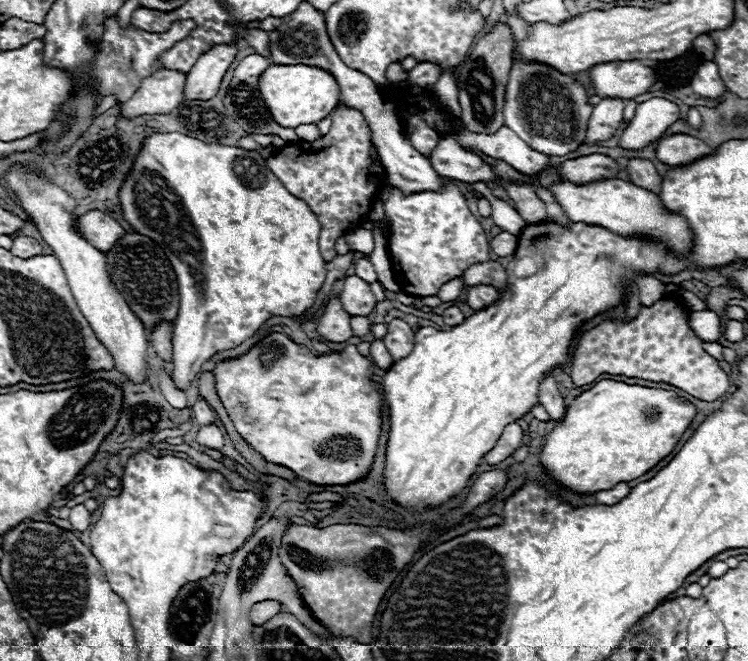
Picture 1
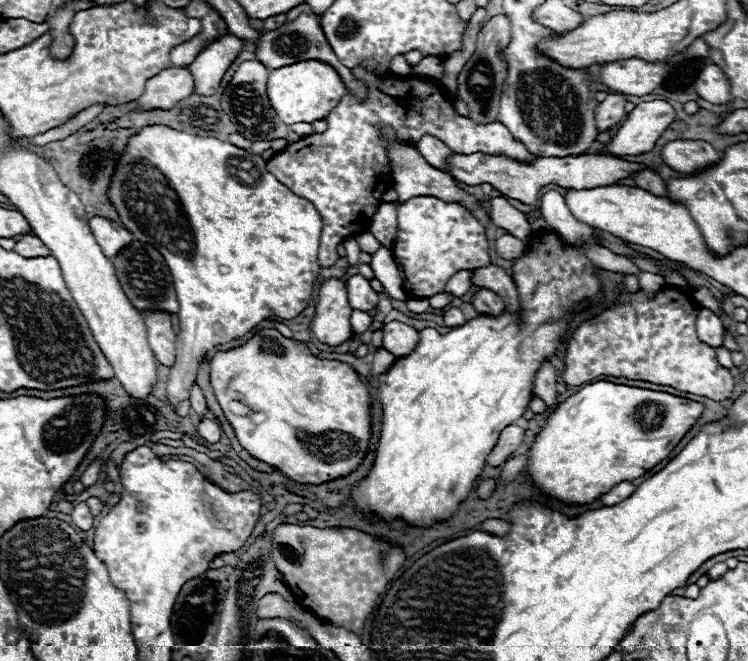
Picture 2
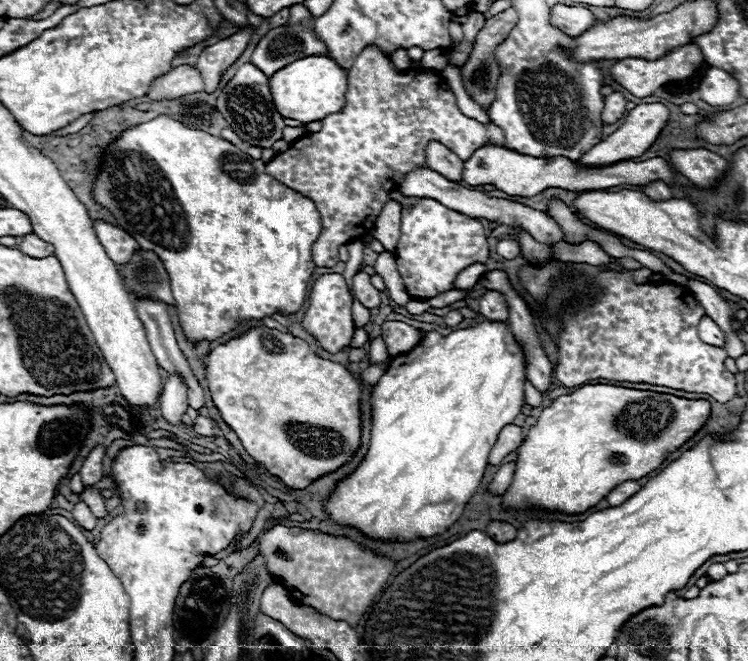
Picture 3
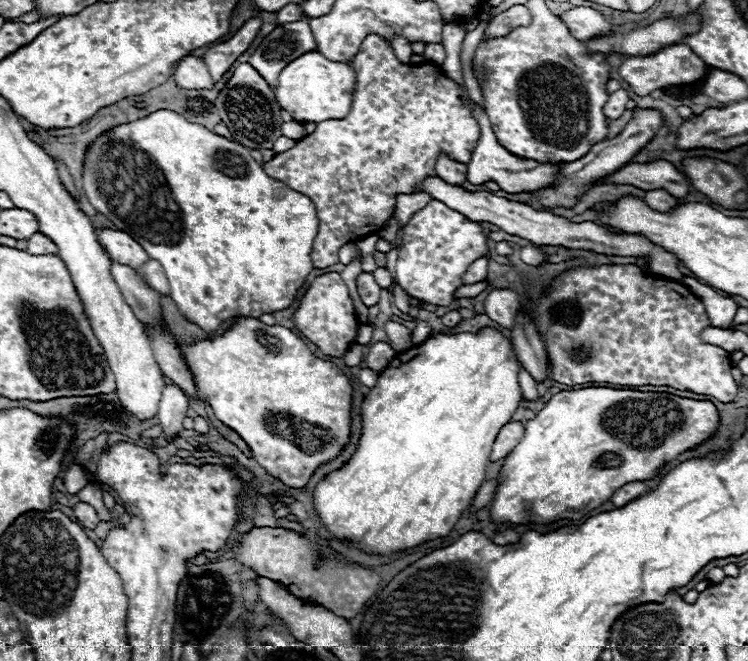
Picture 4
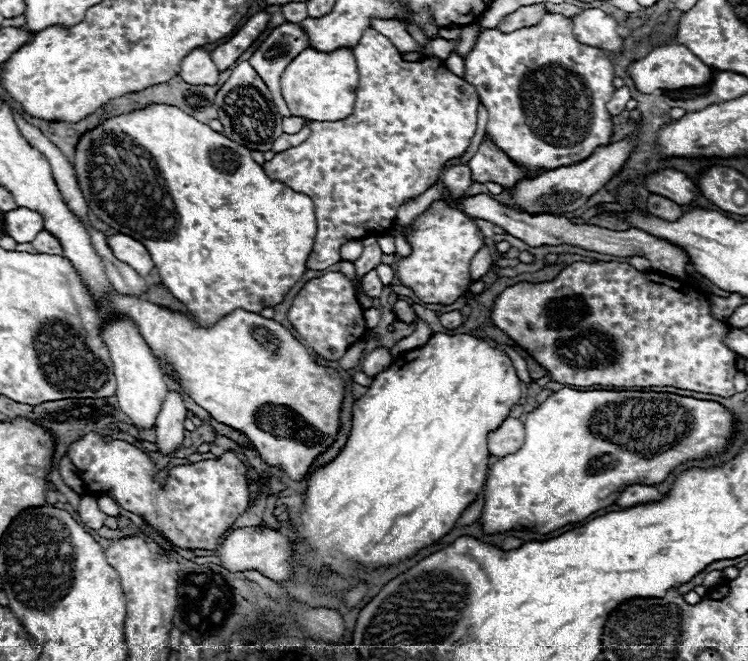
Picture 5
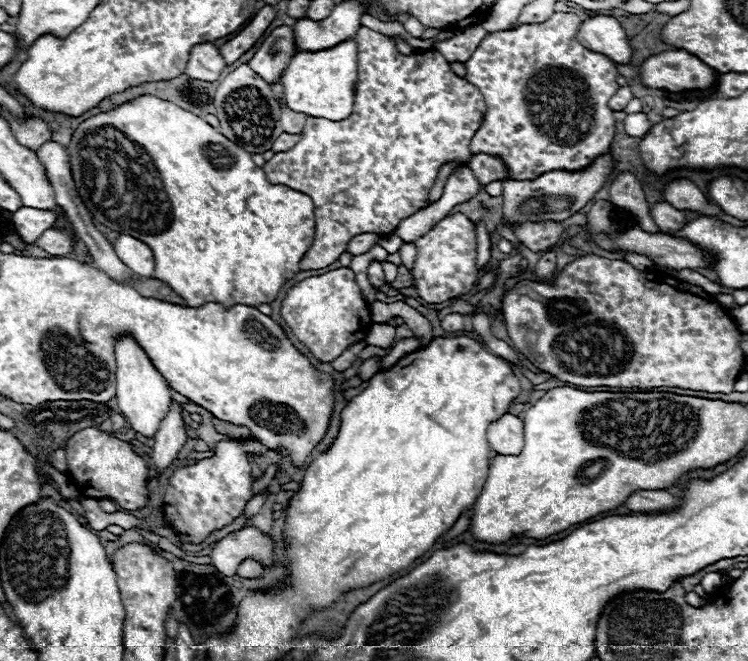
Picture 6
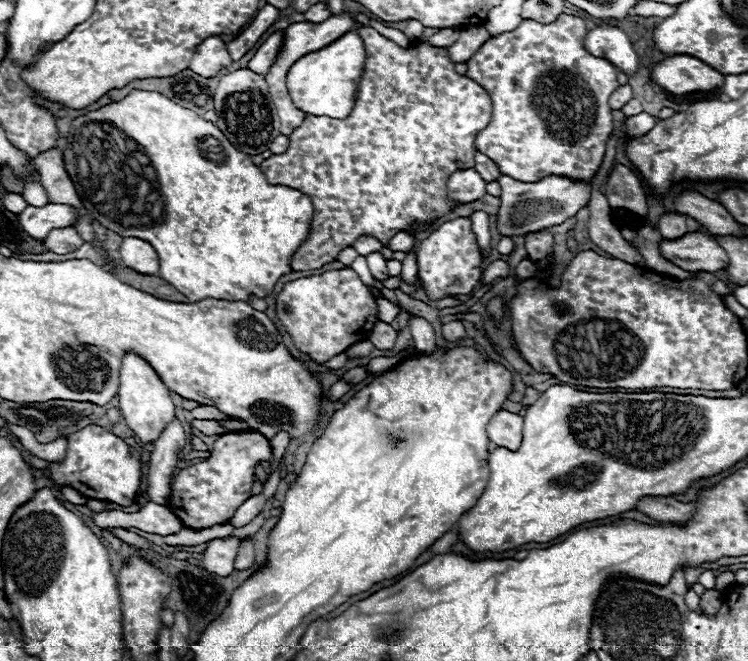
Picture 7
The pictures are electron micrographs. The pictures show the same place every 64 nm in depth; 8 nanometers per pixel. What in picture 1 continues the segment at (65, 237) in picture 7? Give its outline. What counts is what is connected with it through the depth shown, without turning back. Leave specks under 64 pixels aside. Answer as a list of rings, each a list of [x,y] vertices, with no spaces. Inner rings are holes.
[[[18,236],[14,240],[14,246],[10,250],[14,256],[20,256],[20,258],[32,258],[32,256],[38,256],[42,254],[42,246],[38,240],[34,238],[28,238],[28,236]]]

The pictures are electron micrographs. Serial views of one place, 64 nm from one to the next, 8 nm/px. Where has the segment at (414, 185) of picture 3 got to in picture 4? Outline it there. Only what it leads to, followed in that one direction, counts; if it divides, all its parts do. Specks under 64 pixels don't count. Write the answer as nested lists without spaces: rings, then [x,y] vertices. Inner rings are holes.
[[[440,176],[428,178],[424,180],[424,192],[430,192],[434,200],[440,200],[444,204],[448,204],[452,210],[464,214],[466,218],[474,220],[474,222],[490,222],[496,224],[500,230],[520,236],[536,246],[566,246],[566,248],[574,248],[574,250],[592,250],[596,254],[608,254],[608,256],[650,256],[650,270],[654,274],[672,278],[672,280],[682,280],[684,274],[678,270],[678,258],[664,250],[662,246],[652,244],[646,236],[640,234],[616,234],[610,232],[594,222],[582,222],[582,224],[574,224],[562,216],[556,216],[552,212],[546,210],[534,210],[528,204],[520,204],[520,202],[510,202],[506,198],[498,198],[490,192],[466,192],[460,186],[452,186],[448,182],[444,182]]]

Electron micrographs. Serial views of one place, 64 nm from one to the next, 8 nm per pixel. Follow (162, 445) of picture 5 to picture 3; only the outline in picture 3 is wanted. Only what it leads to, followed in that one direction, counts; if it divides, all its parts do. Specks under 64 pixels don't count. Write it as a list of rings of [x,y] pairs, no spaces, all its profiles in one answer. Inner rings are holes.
[[[168,376],[160,396],[160,412],[164,420],[172,426],[178,426],[186,410],[188,410],[188,400],[186,400],[184,382],[178,376]]]

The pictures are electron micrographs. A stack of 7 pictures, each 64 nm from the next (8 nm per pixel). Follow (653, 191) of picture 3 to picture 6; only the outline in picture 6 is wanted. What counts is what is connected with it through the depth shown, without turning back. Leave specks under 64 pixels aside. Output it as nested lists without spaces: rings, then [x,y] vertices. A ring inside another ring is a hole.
[[[658,202],[652,210],[652,218],[662,234],[678,232],[686,222],[686,212],[672,208],[668,202]]]

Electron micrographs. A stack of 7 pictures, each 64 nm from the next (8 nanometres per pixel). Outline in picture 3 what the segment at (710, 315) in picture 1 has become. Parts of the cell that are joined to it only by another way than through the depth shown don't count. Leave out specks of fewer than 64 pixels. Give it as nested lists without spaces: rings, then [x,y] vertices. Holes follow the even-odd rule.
[[[704,316],[704,320],[698,324],[698,336],[700,336],[702,342],[712,344],[712,346],[720,346],[720,348],[724,348],[724,344],[726,344],[726,336],[724,336],[724,332],[722,332],[722,330],[720,330],[708,316]]]

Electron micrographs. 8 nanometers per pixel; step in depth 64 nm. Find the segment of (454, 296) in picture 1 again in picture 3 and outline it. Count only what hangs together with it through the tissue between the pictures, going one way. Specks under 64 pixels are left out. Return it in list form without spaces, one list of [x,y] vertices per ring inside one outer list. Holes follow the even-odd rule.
[[[480,262],[468,266],[464,272],[460,272],[460,276],[456,276],[454,288],[472,288],[482,278],[484,272],[486,272],[486,266]]]

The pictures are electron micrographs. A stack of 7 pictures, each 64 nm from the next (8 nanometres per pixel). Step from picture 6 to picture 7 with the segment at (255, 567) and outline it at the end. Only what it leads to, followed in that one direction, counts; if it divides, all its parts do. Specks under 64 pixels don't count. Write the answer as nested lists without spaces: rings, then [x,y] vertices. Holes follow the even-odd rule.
[[[244,538],[240,542],[234,566],[236,566],[236,570],[244,570],[244,568],[252,568],[254,566],[254,542],[250,538]]]

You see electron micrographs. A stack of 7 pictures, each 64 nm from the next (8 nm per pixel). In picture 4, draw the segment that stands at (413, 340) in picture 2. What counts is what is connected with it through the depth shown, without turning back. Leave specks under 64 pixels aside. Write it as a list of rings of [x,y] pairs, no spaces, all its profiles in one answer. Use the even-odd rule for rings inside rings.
[[[386,322],[386,332],[388,332],[390,340],[392,340],[394,350],[410,348],[410,332],[404,326],[400,326],[396,322]]]

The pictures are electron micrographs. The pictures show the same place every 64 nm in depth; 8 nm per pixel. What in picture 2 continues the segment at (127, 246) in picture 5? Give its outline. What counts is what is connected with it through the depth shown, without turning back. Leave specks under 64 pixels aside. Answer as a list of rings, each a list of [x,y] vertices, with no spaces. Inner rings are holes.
[[[102,216],[90,218],[90,230],[92,230],[96,242],[100,244],[102,252],[108,258],[118,256],[134,240],[134,236],[126,228],[118,226],[116,222],[112,222],[108,218],[102,218]]]

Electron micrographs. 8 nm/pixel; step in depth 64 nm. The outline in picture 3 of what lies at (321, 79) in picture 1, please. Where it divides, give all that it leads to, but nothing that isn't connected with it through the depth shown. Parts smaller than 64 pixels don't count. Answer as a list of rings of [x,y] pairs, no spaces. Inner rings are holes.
[[[306,56],[276,72],[270,78],[270,88],[274,104],[282,116],[308,124],[342,112],[342,108],[346,106],[348,72],[326,56]]]

